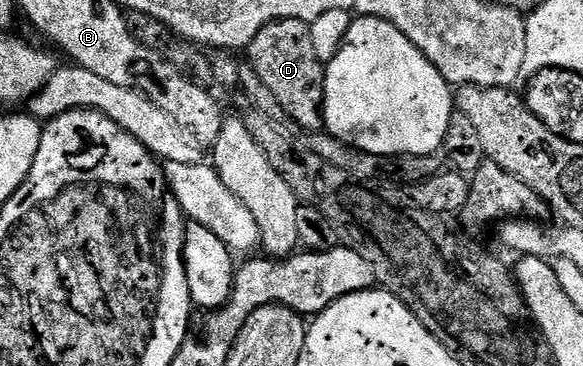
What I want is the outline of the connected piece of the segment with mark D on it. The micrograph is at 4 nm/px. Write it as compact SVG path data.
M275 19L267 23L254 37L254 41L246 49L247 66L262 77L262 85L278 97L278 105L282 105L285 113L293 119L301 131L320 133L324 126L324 72L326 64L318 61L318 53L314 53L314 45L310 42L309 24L297 19Z

